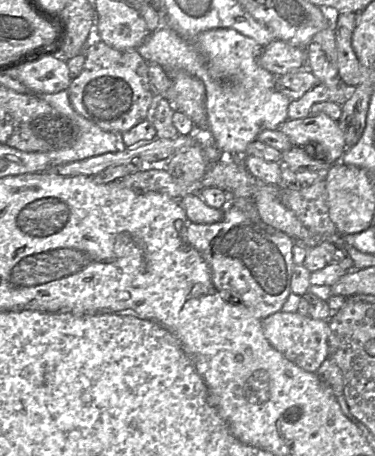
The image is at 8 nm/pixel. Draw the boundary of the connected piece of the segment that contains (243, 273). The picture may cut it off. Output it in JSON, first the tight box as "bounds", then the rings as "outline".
{"bounds":[186,205,295,321],"outline":[[[232,205],[224,209],[222,221],[212,224],[191,223],[186,230],[187,242],[208,264],[212,282],[220,294],[248,307],[261,321],[281,311],[291,293],[293,247],[295,240],[262,220],[253,221]]]}

